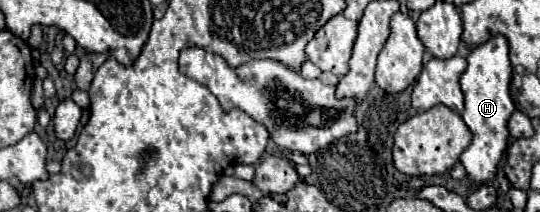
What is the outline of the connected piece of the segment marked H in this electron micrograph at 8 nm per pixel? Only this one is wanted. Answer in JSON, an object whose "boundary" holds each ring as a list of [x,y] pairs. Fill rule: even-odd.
{"boundary":[[[502,35],[474,47],[468,53],[468,69],[464,71],[460,85],[466,97],[466,107],[462,111],[464,123],[472,131],[472,143],[460,155],[460,163],[466,169],[466,175],[472,183],[484,183],[494,177],[498,163],[508,147],[508,119],[514,113],[514,101],[510,97],[510,77],[512,67],[508,61],[508,43]]]}

